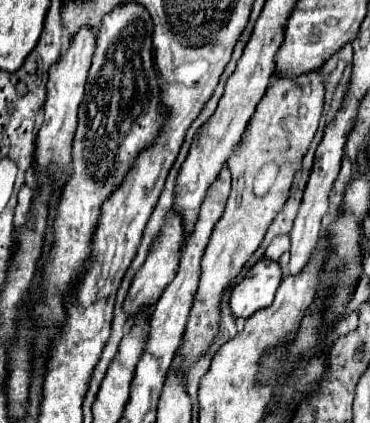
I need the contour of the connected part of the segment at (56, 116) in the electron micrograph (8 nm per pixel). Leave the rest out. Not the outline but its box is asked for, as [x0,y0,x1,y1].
[36,26,98,178]

